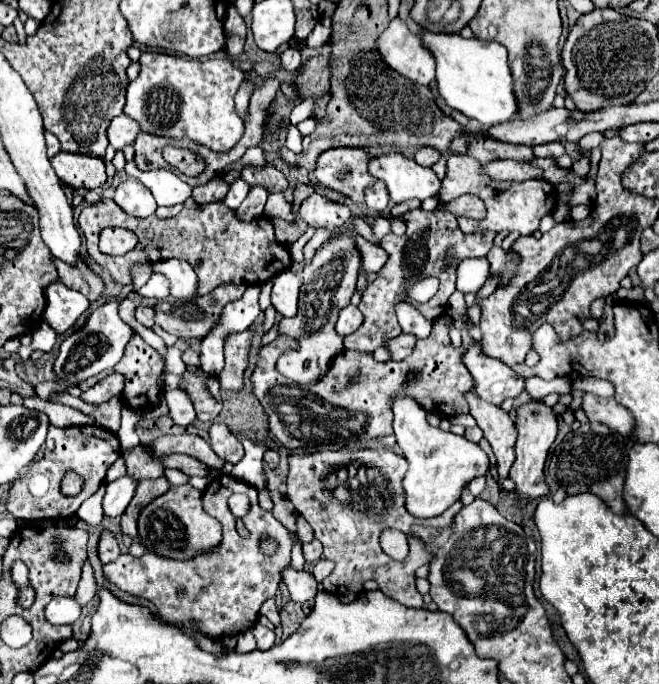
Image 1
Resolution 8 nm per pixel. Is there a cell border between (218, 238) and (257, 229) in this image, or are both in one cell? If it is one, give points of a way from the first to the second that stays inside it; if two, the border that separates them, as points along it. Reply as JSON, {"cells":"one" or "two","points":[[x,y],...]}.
{"cells":"one","points":[[244,228]]}

